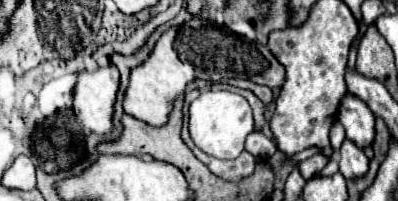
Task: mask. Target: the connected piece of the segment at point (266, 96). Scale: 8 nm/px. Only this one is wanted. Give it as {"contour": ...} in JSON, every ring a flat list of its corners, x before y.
{"contour":[[246,80,246,88,250,88,264,104,270,104,272,102,272,90,268,86,260,86,260,84,254,84,254,82,248,82]]}

